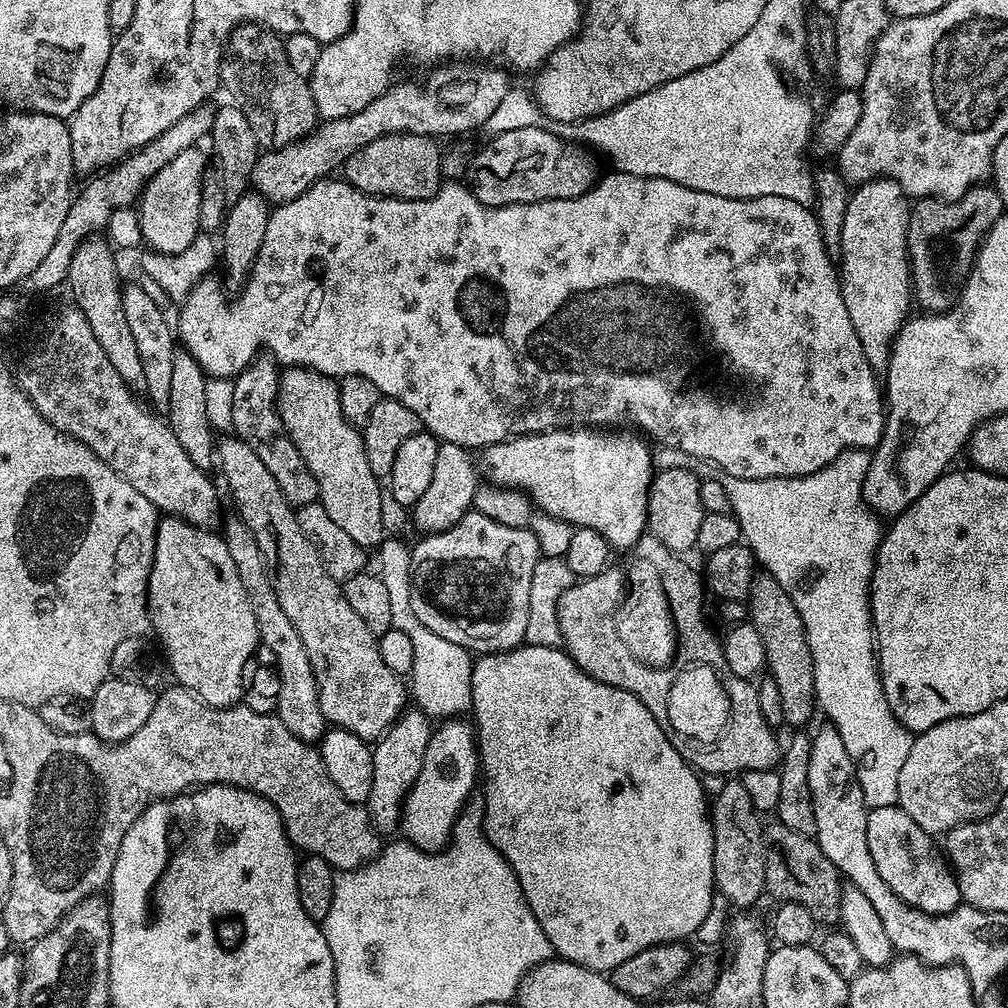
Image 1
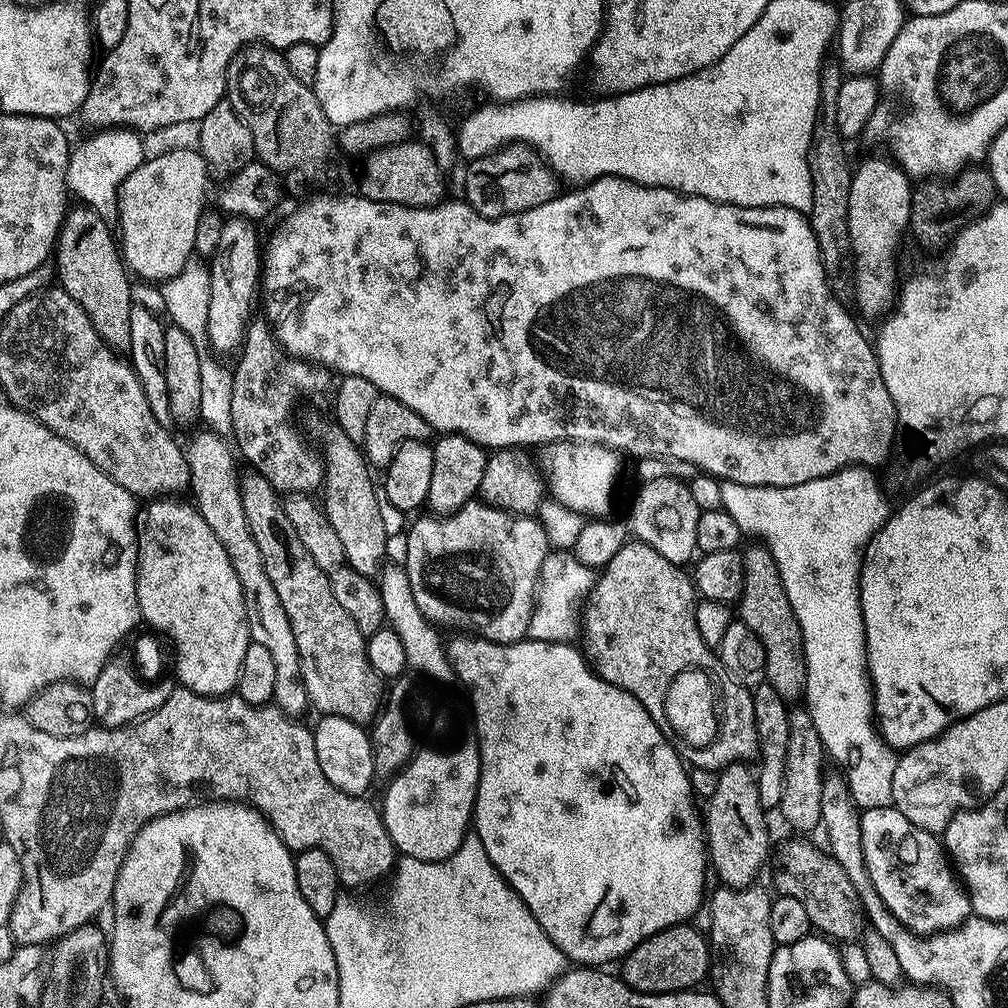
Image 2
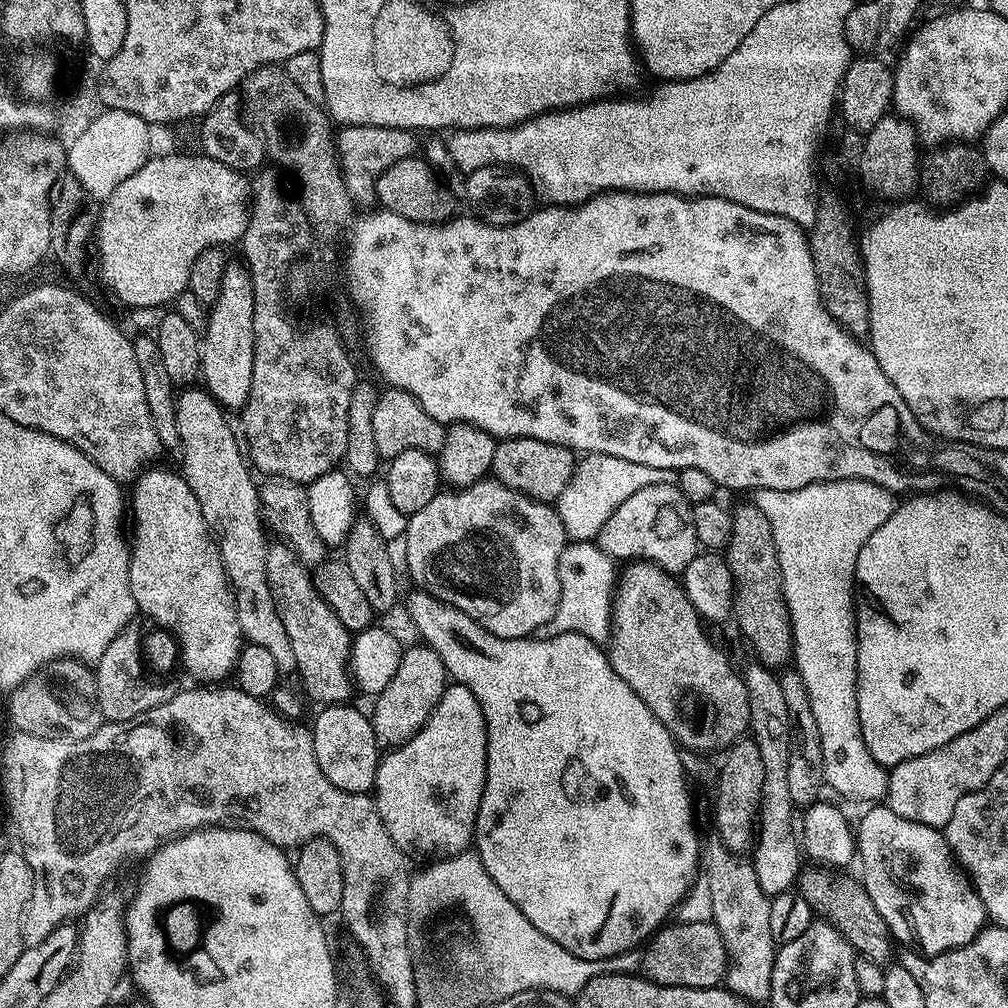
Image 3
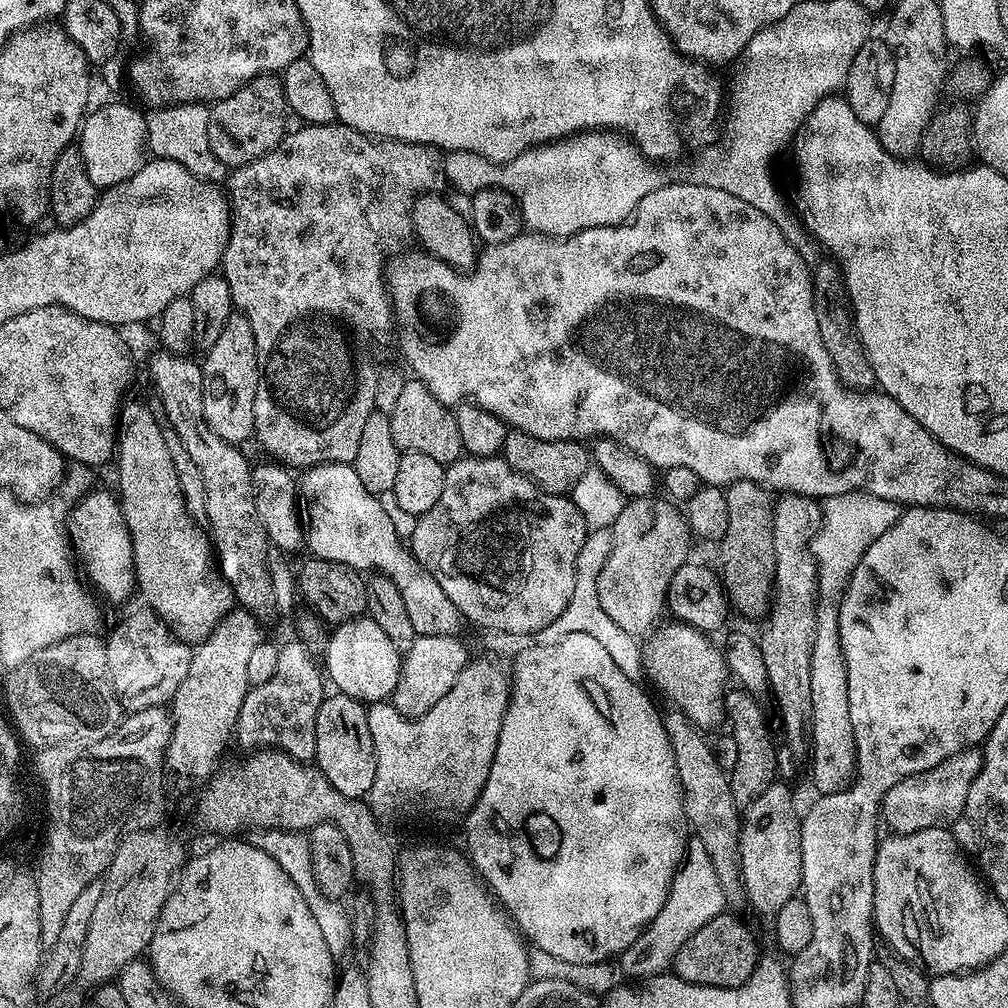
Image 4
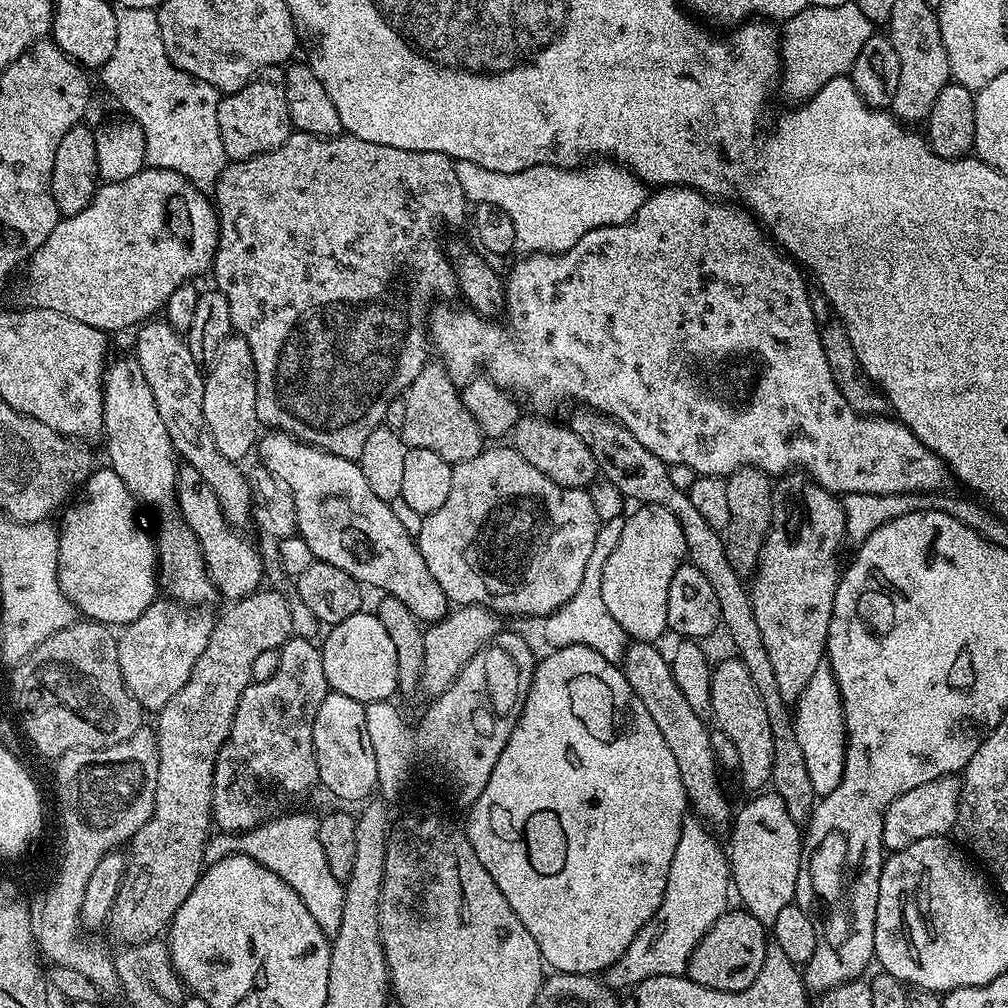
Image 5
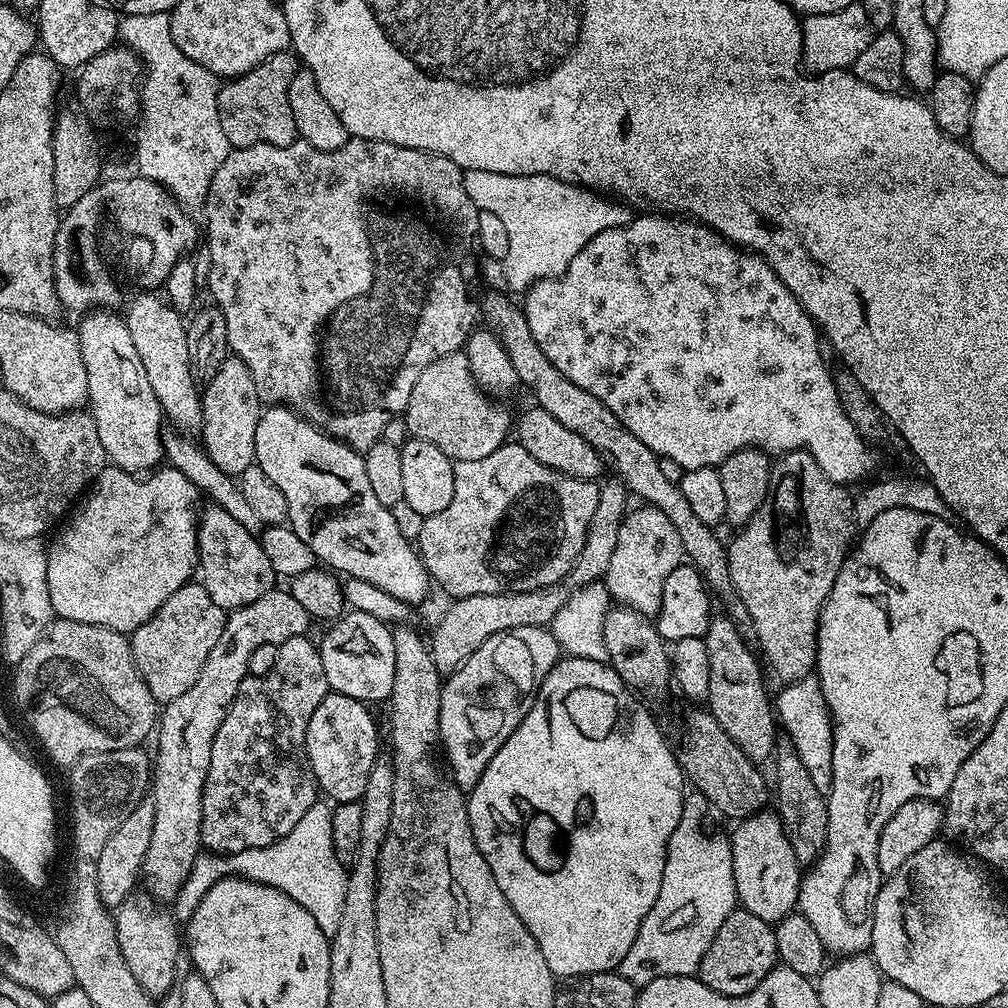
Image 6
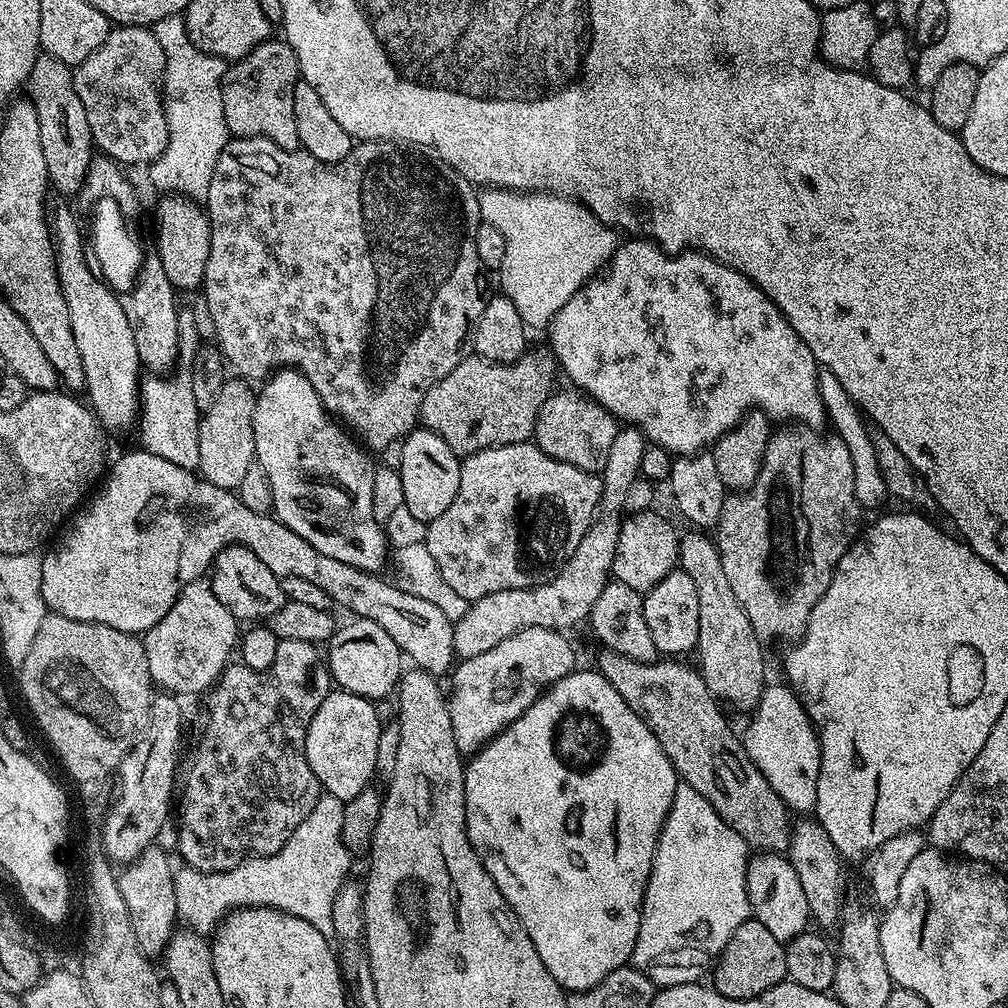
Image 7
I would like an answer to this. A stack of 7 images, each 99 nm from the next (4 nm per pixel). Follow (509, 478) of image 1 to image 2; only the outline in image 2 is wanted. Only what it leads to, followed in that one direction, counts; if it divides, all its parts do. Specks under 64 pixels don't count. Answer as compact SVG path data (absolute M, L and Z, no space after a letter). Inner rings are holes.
M561 442L555 445L556 461L552 464L552 476L550 472L551 495L566 507L581 513L588 512L596 515L593 517L604 518L612 508L612 487L616 484L616 471L620 468L621 457L610 448L603 448L600 444L574 444Z

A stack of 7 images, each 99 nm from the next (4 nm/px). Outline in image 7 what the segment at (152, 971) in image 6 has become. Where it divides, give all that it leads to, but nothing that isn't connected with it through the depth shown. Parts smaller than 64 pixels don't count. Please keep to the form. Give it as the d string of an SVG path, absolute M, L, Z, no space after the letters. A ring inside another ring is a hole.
M160 846L147 848L132 863L123 865L118 883L122 890L122 898L126 902L126 910L130 910L130 926L134 930L138 946L145 956L159 957L168 947L168 941L172 939L178 924L174 898L174 864L168 861L167 854Z

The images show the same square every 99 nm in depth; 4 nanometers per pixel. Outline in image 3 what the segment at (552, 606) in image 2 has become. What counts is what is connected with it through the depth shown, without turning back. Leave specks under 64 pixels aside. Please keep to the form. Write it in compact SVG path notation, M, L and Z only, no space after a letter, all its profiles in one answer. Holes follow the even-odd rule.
M573 540L564 545L560 561L558 562L558 574L560 575L560 601L556 607L556 613L539 630L541 637L557 636L567 632L577 632L586 638L590 638L598 645L603 645L614 632L614 581L618 572L615 572L614 561L599 543L591 540Z

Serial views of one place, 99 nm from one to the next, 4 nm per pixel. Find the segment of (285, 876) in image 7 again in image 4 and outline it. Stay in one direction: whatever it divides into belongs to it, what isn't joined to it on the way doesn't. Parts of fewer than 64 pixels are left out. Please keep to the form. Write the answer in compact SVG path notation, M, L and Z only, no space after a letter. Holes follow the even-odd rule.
M277 828L260 830L255 833L254 843L256 847L266 850L286 874L290 874L290 882L298 886L302 898L306 898L306 906L310 906L310 914L314 914L314 922L318 922L318 930L322 930L322 939L325 940L330 954L334 958L340 958L348 952L352 944L352 920L344 913L344 904L338 900L326 898L314 882L314 872L310 862L310 846L307 839L299 832L283 832Z

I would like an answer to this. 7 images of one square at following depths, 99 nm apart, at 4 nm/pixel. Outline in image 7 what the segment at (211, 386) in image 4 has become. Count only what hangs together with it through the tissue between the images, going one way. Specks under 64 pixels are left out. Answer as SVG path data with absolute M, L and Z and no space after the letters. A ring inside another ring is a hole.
M243 378L225 379L218 398L210 410L202 413L198 430L198 472L206 482L219 488L239 489L246 470L256 458L254 446L254 406L257 393L253 385Z

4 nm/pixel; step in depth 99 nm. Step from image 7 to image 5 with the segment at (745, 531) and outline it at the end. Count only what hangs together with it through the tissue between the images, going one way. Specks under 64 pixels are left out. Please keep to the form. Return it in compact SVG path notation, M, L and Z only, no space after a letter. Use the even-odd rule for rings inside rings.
M793 470L779 477L772 494L772 521L768 532L764 535L764 545L760 547L760 557L756 563L756 570L750 580L750 595L752 597L752 609L754 610L754 622L758 622L758 630L762 633L762 646L766 646L766 658L770 658L770 667L774 670L774 678L778 681L778 694L789 704L795 705L800 696L806 690L810 678L814 678L814 670L825 663L828 651L828 631L830 630L830 618L834 606L834 594L838 583L838 568L836 572L836 552L841 551L842 544L836 540L836 508L841 501L833 493L824 489L821 484L815 483L811 476L800 470Z

